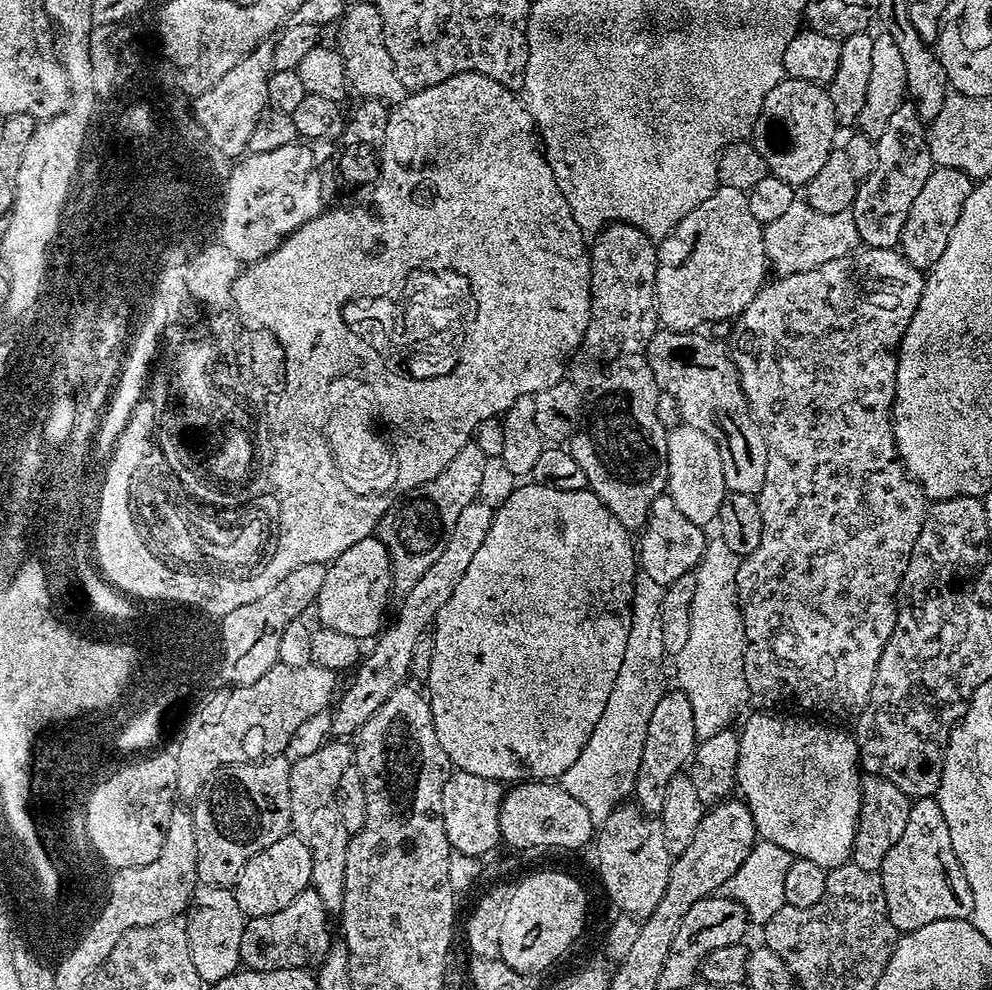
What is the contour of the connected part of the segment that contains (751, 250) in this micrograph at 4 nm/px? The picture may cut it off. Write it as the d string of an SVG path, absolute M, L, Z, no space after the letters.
M718 186L706 202L694 206L694 210L659 241L654 285L657 321L669 332L694 332L715 320L731 321L760 293L769 272L768 255L764 252L764 225L751 213L748 193L734 190L734 186Z

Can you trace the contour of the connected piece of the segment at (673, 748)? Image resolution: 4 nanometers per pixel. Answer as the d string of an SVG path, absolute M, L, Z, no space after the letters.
M679 690L665 691L658 706L654 706L654 714L650 714L650 726L646 726L646 742L642 746L642 762L636 775L634 800L643 812L660 813L662 802L666 802L670 778L681 775L689 767L697 745L694 710L690 708L690 698L686 698L686 694Z

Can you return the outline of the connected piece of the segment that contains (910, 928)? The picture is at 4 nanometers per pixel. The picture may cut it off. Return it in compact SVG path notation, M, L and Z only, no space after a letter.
M935 796L912 800L906 831L898 842L894 842L890 854L886 854L879 874L886 894L886 908L890 910L890 922L894 922L897 933L913 932L930 922L966 920L974 910L970 882L958 862L958 854L954 854L950 826L946 826L942 806L938 806Z

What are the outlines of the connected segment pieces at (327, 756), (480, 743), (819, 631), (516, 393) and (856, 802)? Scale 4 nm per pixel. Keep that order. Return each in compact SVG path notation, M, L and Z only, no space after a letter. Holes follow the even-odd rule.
M332 741L324 742L310 756L291 763L290 772L291 829L309 846L314 860L311 885L324 906L328 900L344 900L346 854L352 837L338 807L337 789L342 774L351 767L354 750L350 744Z
M524 482L514 487L502 501L504 505L495 509L486 542L478 546L466 574L462 574L458 586L454 586L450 602L440 608L435 621L433 636L430 636L432 661L426 681L428 704L434 714L438 742L442 742L442 750L446 750L449 761L459 771L497 782L552 782L570 770L573 762L578 762L582 746L590 742L590 734L594 734L594 726L598 726L598 718L602 718L602 710L606 710L610 690L614 690L614 678L618 678L618 670L622 670L626 638L630 638L632 582L638 575L638 552L633 537L632 540L628 537L631 536L629 529L621 526L618 518L614 518L614 514L610 514L608 507L590 490L567 492Z
M864 248L863 250L853 252L850 256L834 258L830 262L822 262L822 266L814 266L814 270L802 270L800 274L779 277L780 298L778 298L778 302L774 302L774 328L758 328L756 330L752 348L746 348L746 356L752 356L752 358L746 364L742 364L742 370L736 370L744 396L748 399L748 409L752 412L756 425L762 430L764 441L766 442L766 482L762 482L762 490L758 494L762 518L761 542L758 543L757 549L753 553L741 559L740 569L736 575L736 601L740 603L740 612L744 620L746 638L742 670L746 674L748 690L753 697L761 696L764 700L777 700L780 704L793 704L796 707L793 709L803 710L808 714L825 712L828 716L849 716L849 718L859 716L870 698L870 690L874 686L874 674L878 670L878 658L882 658L882 650L886 646L890 634L896 631L896 591L900 585L902 574L908 565L910 554L914 550L914 542L918 542L918 530L922 530L922 522L924 521L924 513L926 511L924 489L904 471L904 465L896 454L896 440L892 437L892 400L896 396L896 353L900 346L900 340L904 336L906 326L918 306L918 298L924 289L924 277L925 273L908 263L896 248ZM786 364L788 364L788 378L782 376L782 370L786 370Z
M477 72L458 74L454 78L446 78L446 82L438 82L438 86L422 88L405 95L404 99L389 111L380 155L380 170L376 173L372 186L373 188L365 194L364 200L350 205L349 208L329 207L321 211L319 216L315 216L297 232L287 236L269 256L252 262L248 272L240 273L233 284L232 304L239 311L239 319L251 318L256 328L273 328L275 337L283 339L289 355L290 379L324 380L324 376L332 376L332 368L340 368L340 323L344 320L342 309L345 305L349 302L371 300L374 296L384 296L384 288L388 288L388 284L392 284L396 276L412 272L416 268L449 268L458 274L472 276L476 296L480 296L480 331L476 340L466 346L466 354L474 360L474 366L468 368L470 384L476 384L480 396L484 398L484 406L476 414L478 423L503 417L521 396L535 396L537 392L546 392L559 380L565 379L566 369L576 349L584 341L590 318L592 261L586 251L585 233L581 232L578 222L574 222L574 214L570 214L570 206L566 198L562 198L562 190L558 190L554 170L550 170L541 141L538 139L536 124L528 109L524 107L523 99L513 89Z
M756 712L752 717L749 718L748 721L744 724L744 729L739 729L739 741L740 741L740 753L738 754L738 762L737 762L737 774L736 774L736 783L738 785L739 795L742 797L744 804L747 805L749 811L752 812L753 821L756 824L756 831L759 833L761 837L765 840L773 840L778 846L782 846L782 850L786 850L789 854L794 858L799 858L802 860L809 860L810 862L818 862L818 866L822 866L823 868L827 868L829 870L837 868L840 864L849 863L850 857L852 855L852 847L854 846L854 840L856 838L856 827L858 826L858 818L860 817L860 782L862 779L861 769L858 767L860 762L860 748L856 745L855 735L851 731L843 732L840 728L831 728L828 724L819 724L819 719L816 718L805 718L800 714L792 714L796 716L779 716L776 712Z

